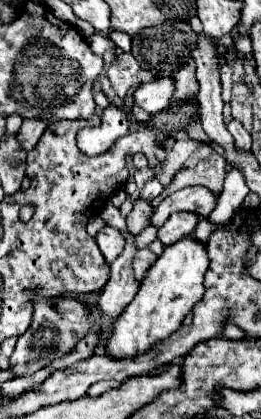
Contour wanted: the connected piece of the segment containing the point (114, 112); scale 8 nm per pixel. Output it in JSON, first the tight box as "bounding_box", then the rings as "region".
{"bounding_box":[77,104,128,154],"region":[[[114,104],[102,110],[102,124],[98,128],[84,128],[78,132],[77,145],[86,154],[102,154],[116,138],[128,132],[126,112]]]}

